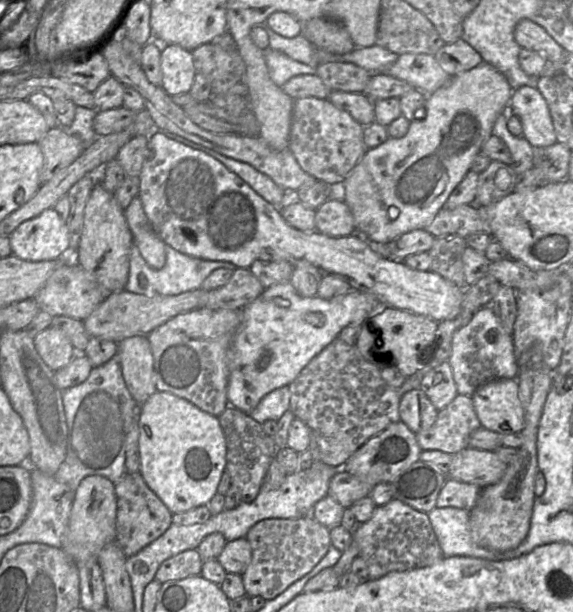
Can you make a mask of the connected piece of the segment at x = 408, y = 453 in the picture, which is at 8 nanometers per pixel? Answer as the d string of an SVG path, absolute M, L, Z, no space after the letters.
M400 420L370 438L340 469L374 487L379 483L391 483L401 472L419 461L421 452L416 434Z

